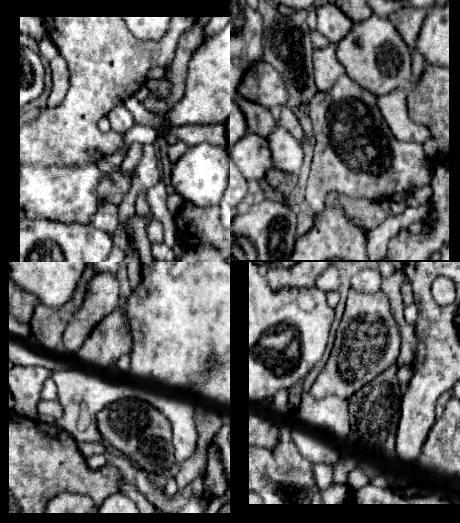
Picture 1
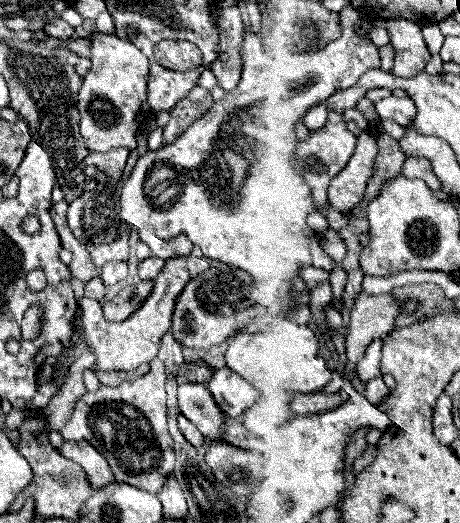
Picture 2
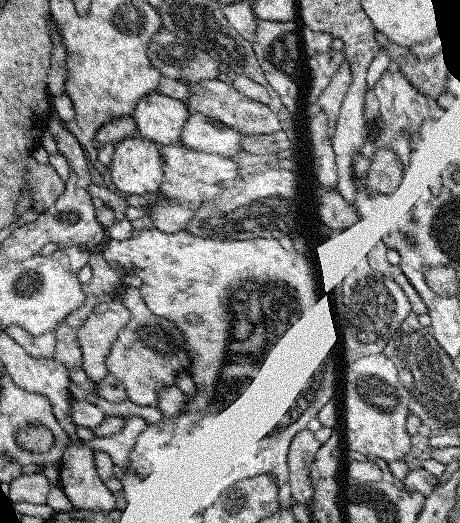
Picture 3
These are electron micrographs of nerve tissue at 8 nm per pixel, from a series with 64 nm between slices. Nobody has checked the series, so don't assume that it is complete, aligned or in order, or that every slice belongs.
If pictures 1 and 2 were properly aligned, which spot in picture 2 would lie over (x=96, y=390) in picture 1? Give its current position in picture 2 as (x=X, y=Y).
(x=340, y=57)

